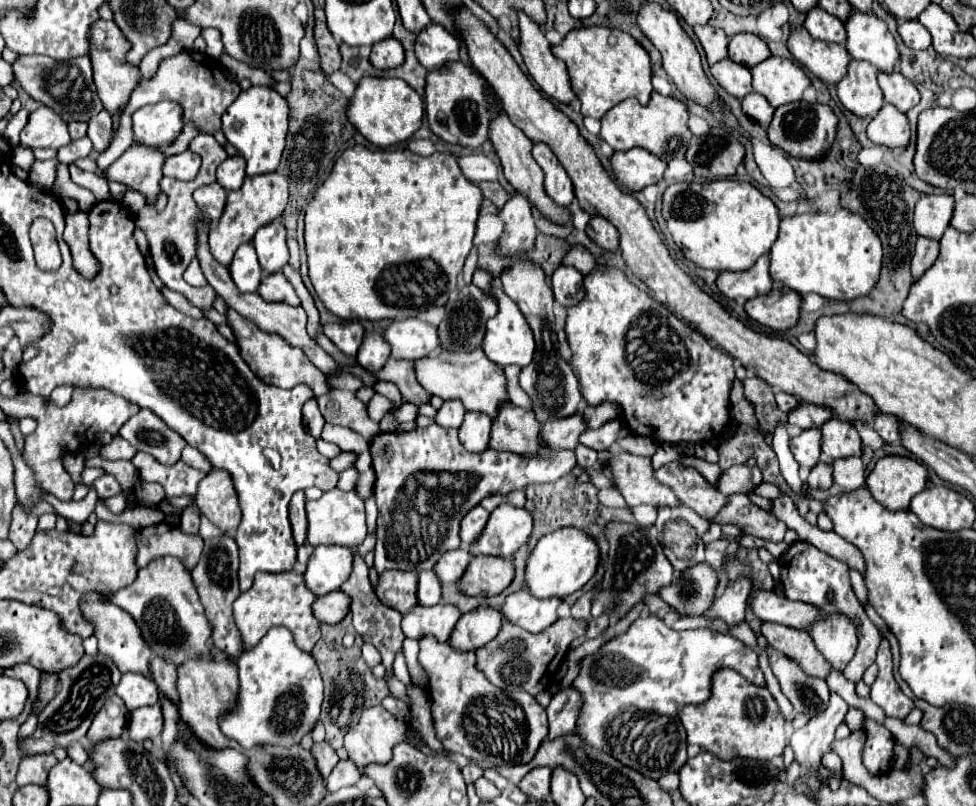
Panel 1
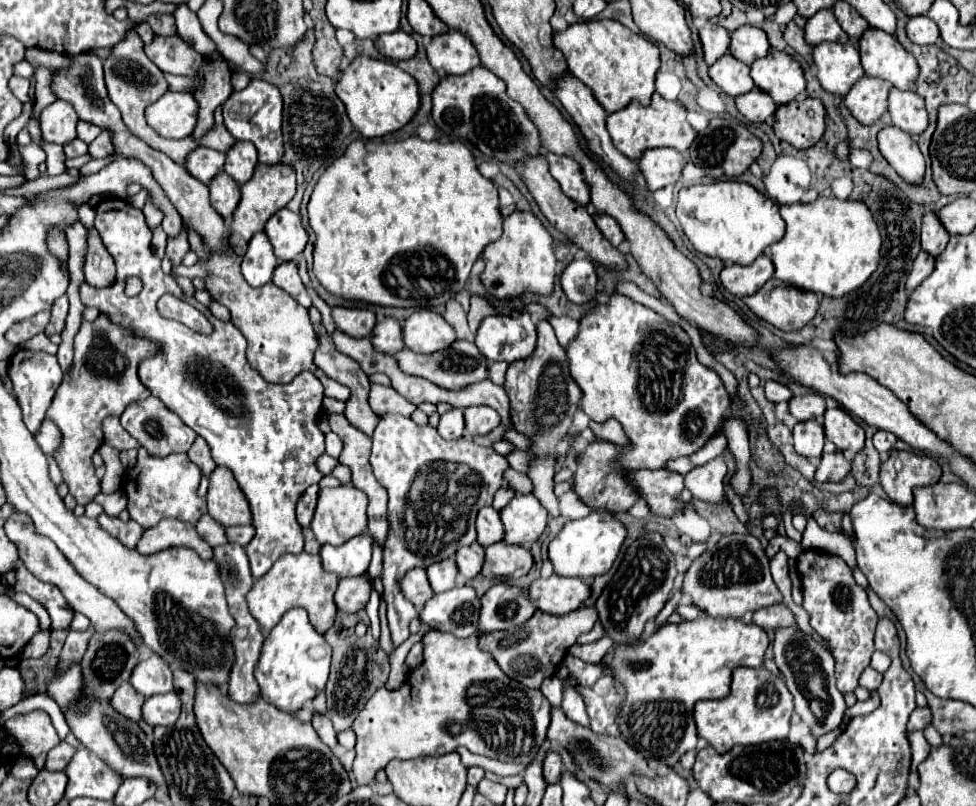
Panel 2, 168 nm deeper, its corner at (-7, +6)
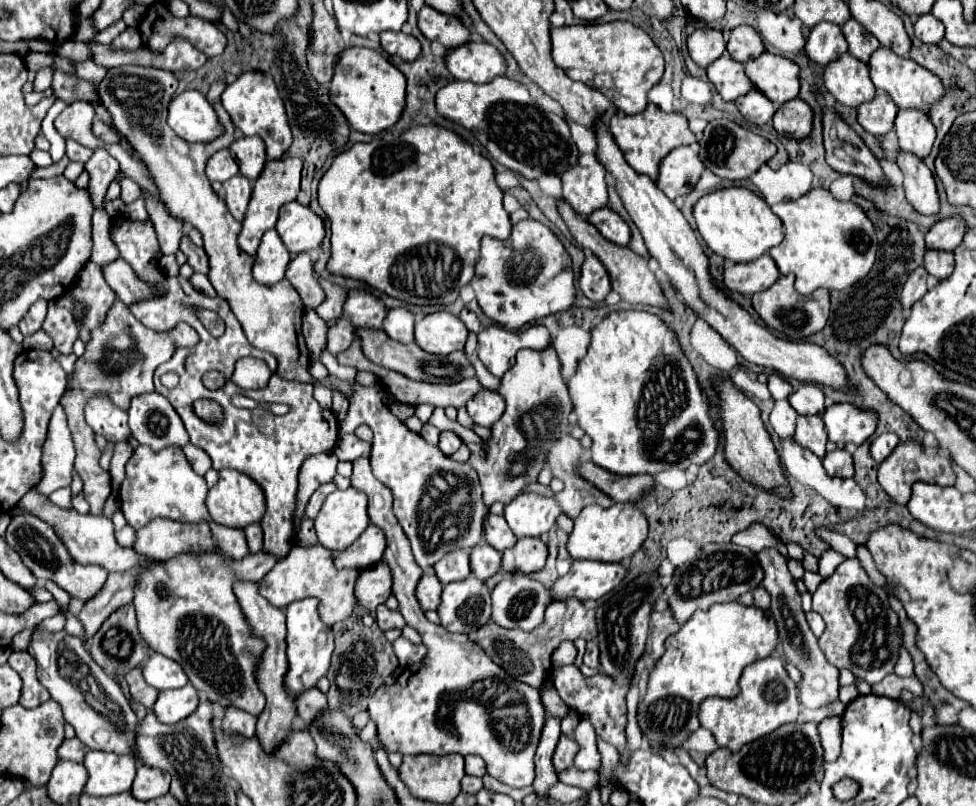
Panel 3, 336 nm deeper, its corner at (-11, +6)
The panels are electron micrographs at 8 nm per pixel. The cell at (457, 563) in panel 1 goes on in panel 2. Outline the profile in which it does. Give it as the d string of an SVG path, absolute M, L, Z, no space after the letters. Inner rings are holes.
M472 543L468 547L462 547L456 557L454 557L456 565L458 565L458 571L466 577L466 579L472 579L474 575L480 573L482 569L482 563L484 563L484 547L478 545L478 543Z

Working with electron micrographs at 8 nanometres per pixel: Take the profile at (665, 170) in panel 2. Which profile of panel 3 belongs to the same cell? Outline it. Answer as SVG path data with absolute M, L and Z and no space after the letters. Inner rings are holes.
M676 147L660 163L656 185L668 199L674 201L680 195L688 195L696 187L704 169L704 163L692 147Z

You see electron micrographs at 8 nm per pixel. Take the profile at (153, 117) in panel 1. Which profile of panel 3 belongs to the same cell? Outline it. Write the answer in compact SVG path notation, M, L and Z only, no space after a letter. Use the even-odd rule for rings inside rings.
M184 91L172 99L168 125L188 143L210 143L224 135L216 111L200 91Z

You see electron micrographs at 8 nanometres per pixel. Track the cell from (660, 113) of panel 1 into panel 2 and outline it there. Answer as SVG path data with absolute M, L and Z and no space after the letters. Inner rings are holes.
M654 93L652 103L646 107L632 101L624 109L608 115L606 129L612 137L612 143L618 147L618 151L624 153L632 161L636 161L642 155L642 151L650 147L672 147L684 153L696 137L696 131L686 121L686 113L688 111L680 105L680 101L668 101L660 93Z

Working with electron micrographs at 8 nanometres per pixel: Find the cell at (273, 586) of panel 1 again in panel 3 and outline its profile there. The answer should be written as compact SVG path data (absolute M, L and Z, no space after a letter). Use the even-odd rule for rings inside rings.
M320 543L312 547L294 545L292 551L284 559L280 559L276 567L260 581L260 595L266 597L274 607L286 607L292 601L304 597L318 597L322 621L326 625L334 625L348 619L354 611L354 605L358 603L354 595L354 583L358 575L360 571L356 569L336 569L332 553Z

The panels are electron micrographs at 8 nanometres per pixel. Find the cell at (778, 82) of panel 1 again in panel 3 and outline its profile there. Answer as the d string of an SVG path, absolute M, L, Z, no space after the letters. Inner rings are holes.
M764 51L758 59L746 63L746 75L774 105L782 105L784 101L798 97L798 65L786 57Z

